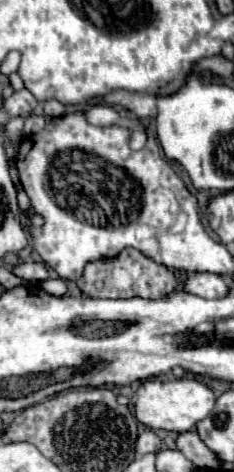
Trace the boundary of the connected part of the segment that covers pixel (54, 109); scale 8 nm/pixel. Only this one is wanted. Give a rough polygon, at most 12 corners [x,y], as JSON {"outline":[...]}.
{"outline":[[55,99],[45,101],[45,117],[65,115],[65,107]]}

